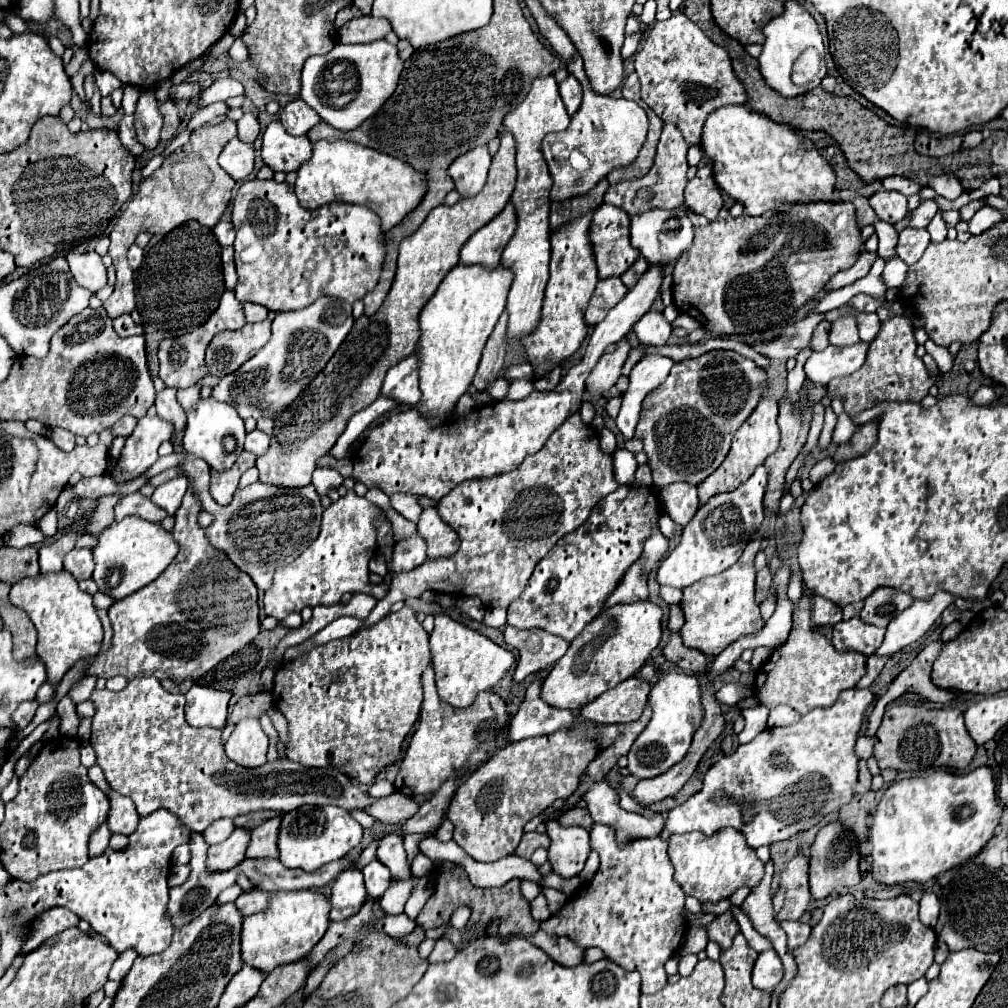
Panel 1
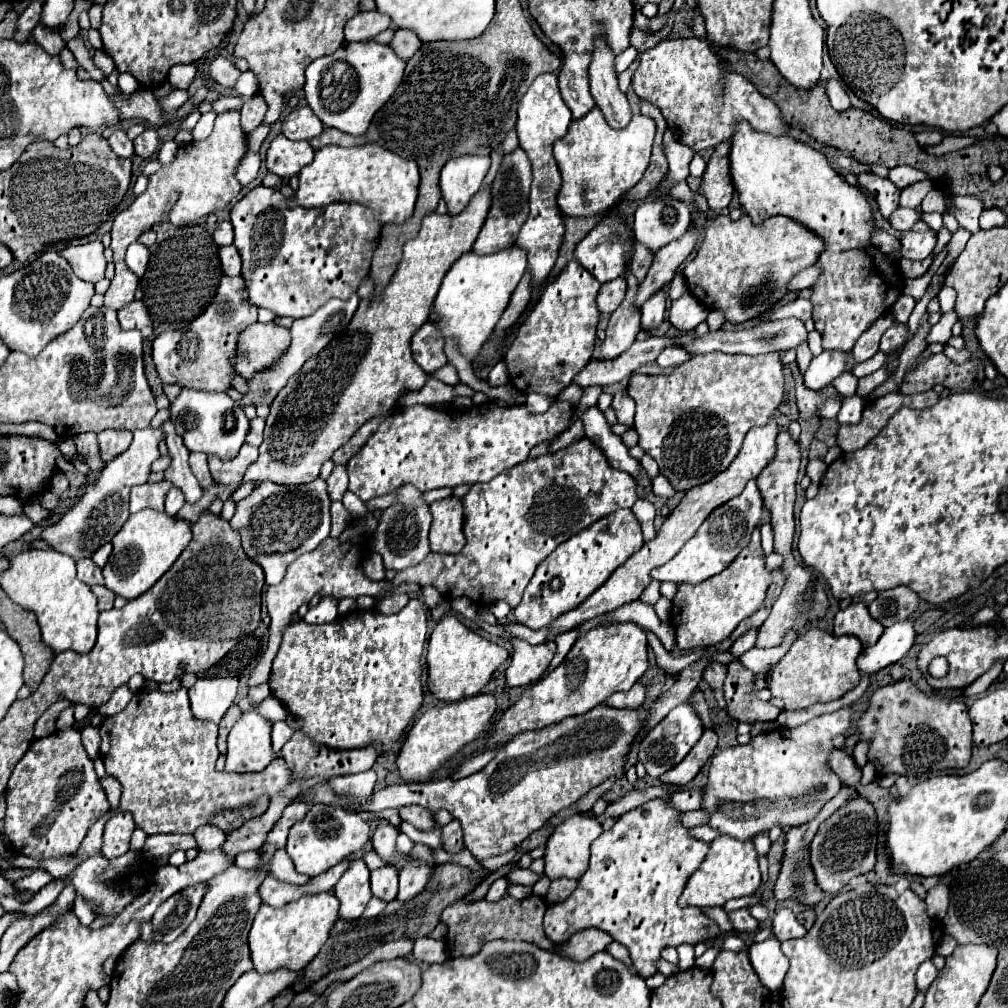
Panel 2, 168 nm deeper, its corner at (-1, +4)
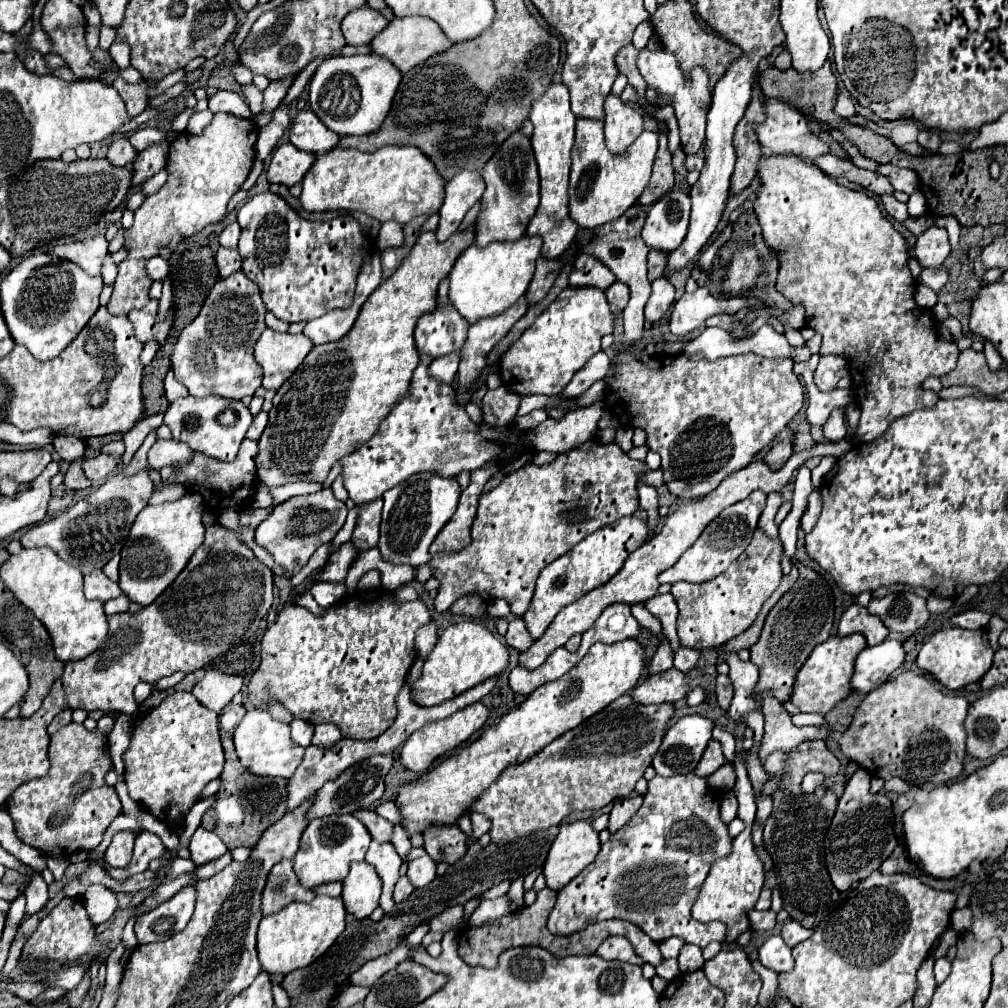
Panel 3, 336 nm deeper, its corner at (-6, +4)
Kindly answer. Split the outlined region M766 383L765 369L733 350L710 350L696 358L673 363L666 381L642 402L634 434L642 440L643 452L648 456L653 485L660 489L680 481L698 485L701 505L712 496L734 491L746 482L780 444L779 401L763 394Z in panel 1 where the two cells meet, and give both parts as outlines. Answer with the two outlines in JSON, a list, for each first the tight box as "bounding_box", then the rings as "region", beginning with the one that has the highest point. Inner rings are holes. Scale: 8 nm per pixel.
[{"bounding_box":[634,350,766,489],"region":[[[710,350],[696,358],[673,363],[666,381],[648,393],[642,402],[634,434],[642,440],[643,452],[648,456],[653,485],[660,489],[680,481],[700,485],[708,478],[728,455],[734,433],[763,397],[766,383],[765,369],[733,350]]]},{"bounding_box":[698,395,781,505],"region":[[[763,395],[748,419],[734,433],[730,451],[720,467],[716,468],[708,478],[698,485],[700,505],[706,503],[714,495],[734,491],[739,484],[746,482],[752,476],[759,464],[762,464],[768,456],[776,452],[781,439],[780,427],[777,423],[778,415],[779,401]]]}]

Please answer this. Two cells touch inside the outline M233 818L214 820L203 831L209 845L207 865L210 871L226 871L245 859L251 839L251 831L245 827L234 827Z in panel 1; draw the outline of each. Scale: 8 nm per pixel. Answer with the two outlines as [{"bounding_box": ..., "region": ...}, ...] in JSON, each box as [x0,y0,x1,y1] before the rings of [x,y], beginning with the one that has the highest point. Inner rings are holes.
[{"bounding_box":[203,817,235,845],"region":[[[225,817],[223,819],[214,820],[203,831],[203,837],[208,845],[218,844],[227,840],[230,834],[235,830],[233,818]]]},{"bounding_box":[207,827,251,871],"region":[[[236,827],[227,840],[209,845],[207,865],[210,871],[226,871],[245,859],[246,849],[251,839],[251,831]]]}]

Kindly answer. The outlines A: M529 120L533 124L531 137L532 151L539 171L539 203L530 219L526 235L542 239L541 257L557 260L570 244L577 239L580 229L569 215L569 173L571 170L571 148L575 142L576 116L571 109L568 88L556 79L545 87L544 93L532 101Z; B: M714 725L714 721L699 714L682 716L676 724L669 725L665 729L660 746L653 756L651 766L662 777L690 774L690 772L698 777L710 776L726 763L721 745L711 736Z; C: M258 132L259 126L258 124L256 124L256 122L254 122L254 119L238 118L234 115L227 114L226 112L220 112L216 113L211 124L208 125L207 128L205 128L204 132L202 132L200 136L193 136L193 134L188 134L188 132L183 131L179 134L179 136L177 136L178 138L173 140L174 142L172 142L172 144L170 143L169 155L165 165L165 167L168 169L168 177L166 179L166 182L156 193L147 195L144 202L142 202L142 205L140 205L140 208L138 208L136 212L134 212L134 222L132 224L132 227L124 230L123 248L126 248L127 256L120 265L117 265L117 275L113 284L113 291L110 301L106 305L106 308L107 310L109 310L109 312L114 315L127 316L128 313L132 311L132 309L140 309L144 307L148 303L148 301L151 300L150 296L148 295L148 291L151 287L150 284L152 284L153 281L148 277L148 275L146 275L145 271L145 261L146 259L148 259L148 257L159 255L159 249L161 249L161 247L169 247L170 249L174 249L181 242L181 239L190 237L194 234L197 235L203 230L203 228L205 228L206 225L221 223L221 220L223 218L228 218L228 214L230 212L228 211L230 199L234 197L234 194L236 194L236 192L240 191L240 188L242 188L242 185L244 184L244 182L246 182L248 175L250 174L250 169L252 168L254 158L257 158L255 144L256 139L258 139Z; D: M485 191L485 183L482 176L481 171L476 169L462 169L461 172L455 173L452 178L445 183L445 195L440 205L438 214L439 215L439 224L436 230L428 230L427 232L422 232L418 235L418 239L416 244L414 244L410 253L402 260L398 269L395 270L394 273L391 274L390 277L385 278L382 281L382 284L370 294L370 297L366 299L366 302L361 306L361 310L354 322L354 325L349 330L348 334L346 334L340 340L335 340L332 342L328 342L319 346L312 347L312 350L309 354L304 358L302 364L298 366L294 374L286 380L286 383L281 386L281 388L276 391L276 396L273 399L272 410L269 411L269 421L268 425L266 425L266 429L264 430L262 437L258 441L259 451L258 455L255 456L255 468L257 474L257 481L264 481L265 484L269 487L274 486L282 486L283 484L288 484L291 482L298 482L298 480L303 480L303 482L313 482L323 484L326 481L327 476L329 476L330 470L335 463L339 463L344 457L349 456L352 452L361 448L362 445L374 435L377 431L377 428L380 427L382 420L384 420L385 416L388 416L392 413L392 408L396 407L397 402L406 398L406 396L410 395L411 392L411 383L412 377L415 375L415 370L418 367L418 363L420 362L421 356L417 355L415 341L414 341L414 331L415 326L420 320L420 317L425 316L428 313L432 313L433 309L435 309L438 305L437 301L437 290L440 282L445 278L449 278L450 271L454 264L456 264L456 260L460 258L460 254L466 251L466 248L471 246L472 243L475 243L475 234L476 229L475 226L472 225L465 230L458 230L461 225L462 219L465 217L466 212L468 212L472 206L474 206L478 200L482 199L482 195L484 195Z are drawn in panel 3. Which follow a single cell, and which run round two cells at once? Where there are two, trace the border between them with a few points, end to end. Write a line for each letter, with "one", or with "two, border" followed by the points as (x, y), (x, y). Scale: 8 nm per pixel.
A: one
B: two, border (711, 738), (705, 745), (693, 771)
C: one
D: two, border (435, 230), (435, 236), (440, 241), (443, 241), (454, 231), (458, 230)

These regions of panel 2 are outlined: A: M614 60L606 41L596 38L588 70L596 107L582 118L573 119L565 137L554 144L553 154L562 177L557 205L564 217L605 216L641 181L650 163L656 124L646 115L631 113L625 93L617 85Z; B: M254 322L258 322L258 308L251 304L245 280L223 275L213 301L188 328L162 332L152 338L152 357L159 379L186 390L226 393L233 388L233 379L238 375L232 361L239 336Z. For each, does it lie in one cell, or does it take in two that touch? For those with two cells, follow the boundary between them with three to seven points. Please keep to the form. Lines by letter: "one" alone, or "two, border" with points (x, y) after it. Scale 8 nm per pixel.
A: two, border (595, 107), (602, 113), (606, 122), (615, 129), (624, 127), (633, 114)
B: one

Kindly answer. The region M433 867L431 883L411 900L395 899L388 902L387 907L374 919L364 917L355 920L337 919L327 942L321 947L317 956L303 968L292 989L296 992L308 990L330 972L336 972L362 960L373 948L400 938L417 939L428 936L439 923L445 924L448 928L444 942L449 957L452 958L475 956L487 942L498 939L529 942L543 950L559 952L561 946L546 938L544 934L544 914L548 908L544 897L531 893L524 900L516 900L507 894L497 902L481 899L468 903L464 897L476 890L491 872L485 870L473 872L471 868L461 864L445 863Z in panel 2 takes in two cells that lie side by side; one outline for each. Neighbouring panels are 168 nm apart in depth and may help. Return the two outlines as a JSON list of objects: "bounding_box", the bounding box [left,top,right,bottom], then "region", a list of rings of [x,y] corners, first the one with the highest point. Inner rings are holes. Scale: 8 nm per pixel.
[{"bounding_box":[293,864,490,991],"region":[[[441,864],[434,865],[431,873],[431,883],[426,888],[407,901],[392,900],[387,907],[374,919],[364,919],[359,917],[355,920],[337,919],[333,925],[330,936],[321,947],[317,956],[303,968],[296,983],[293,983],[294,991],[305,991],[309,987],[322,980],[330,972],[336,972],[340,968],[345,968],[362,960],[369,951],[377,946],[382,946],[391,940],[400,938],[417,939],[421,936],[428,936],[440,923],[440,916],[445,908],[464,899],[490,875],[490,871],[477,870],[473,872],[471,868],[461,864]]]},{"bounding_box":[440,893,561,957],"region":[[[531,893],[524,900],[516,900],[508,894],[497,902],[481,899],[468,903],[465,899],[459,900],[445,908],[440,916],[440,923],[448,928],[444,942],[449,957],[475,956],[487,942],[498,939],[529,942],[543,950],[558,953],[561,946],[546,938],[544,934],[544,914],[547,908],[548,903],[544,901],[544,897],[537,896],[535,893]]]}]

